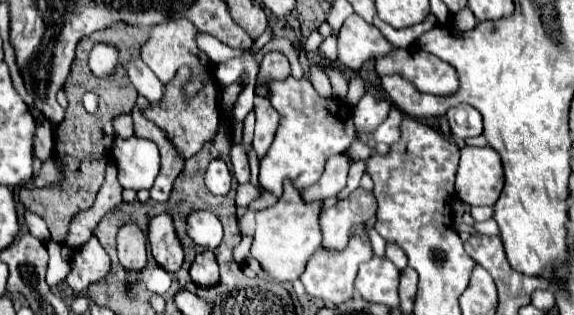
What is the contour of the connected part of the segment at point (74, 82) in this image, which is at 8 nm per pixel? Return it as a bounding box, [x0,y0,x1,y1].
[20,23,150,245]

